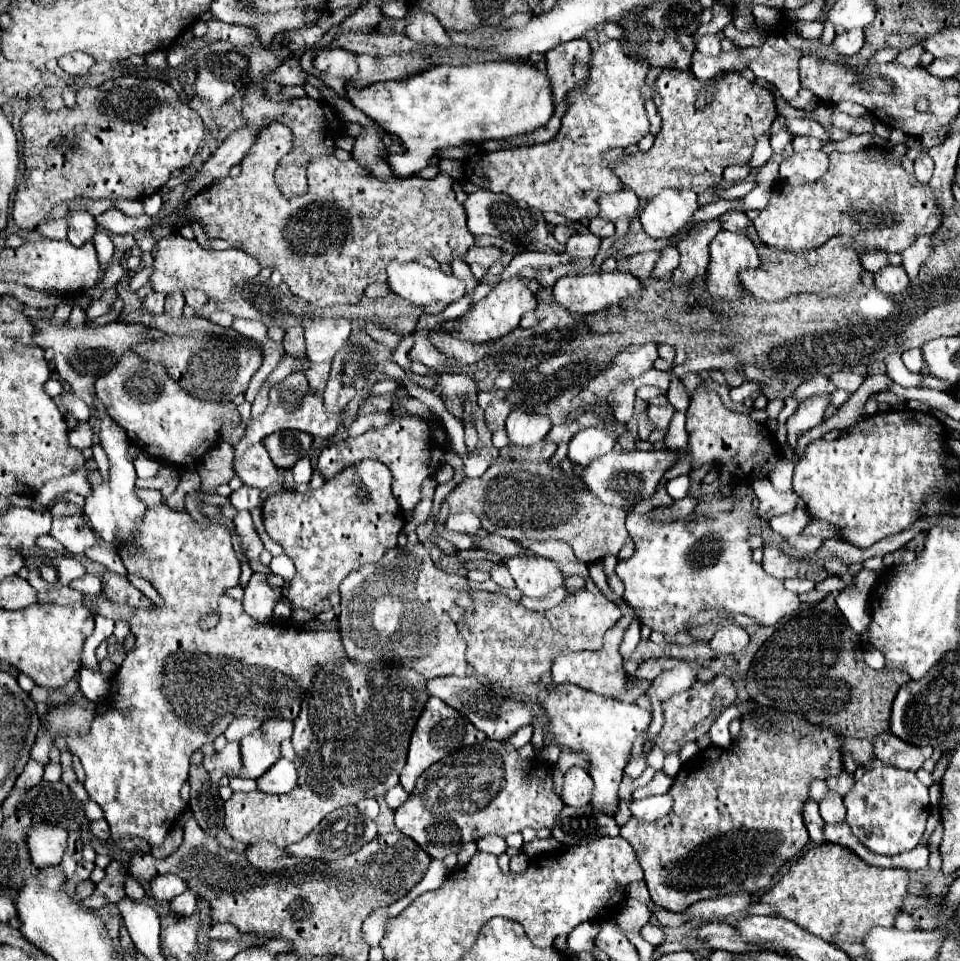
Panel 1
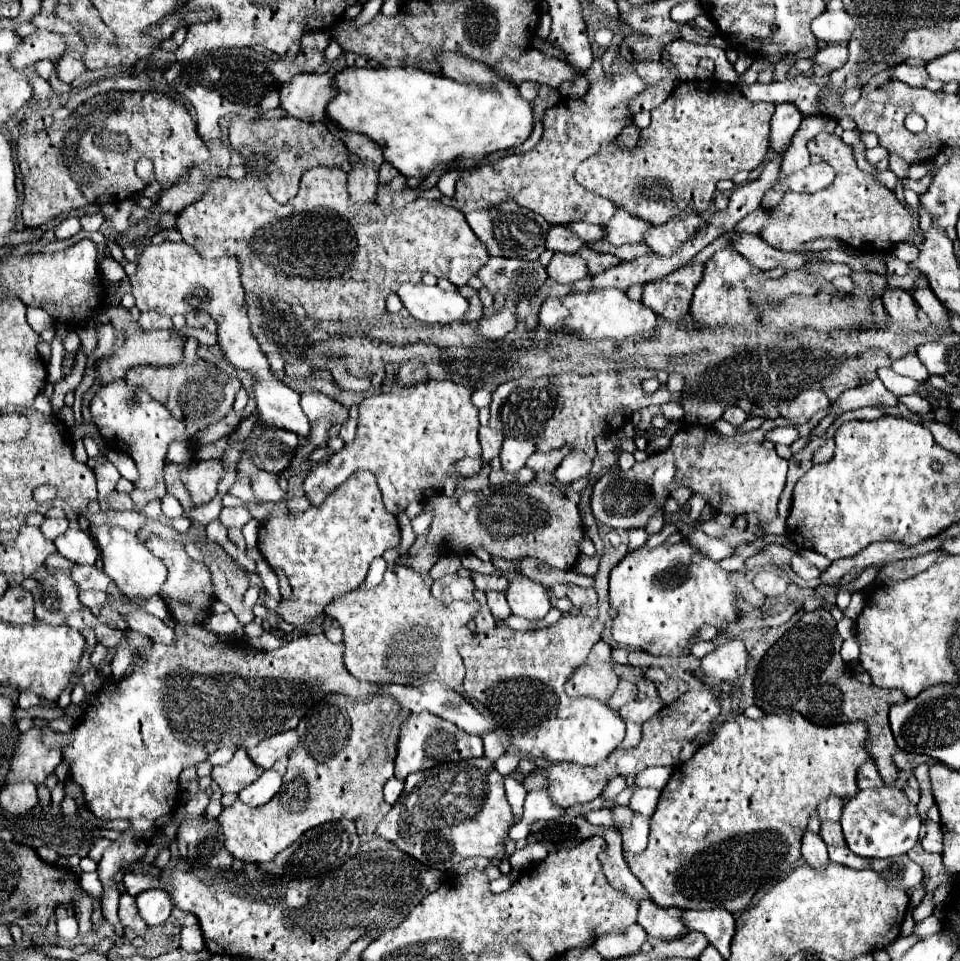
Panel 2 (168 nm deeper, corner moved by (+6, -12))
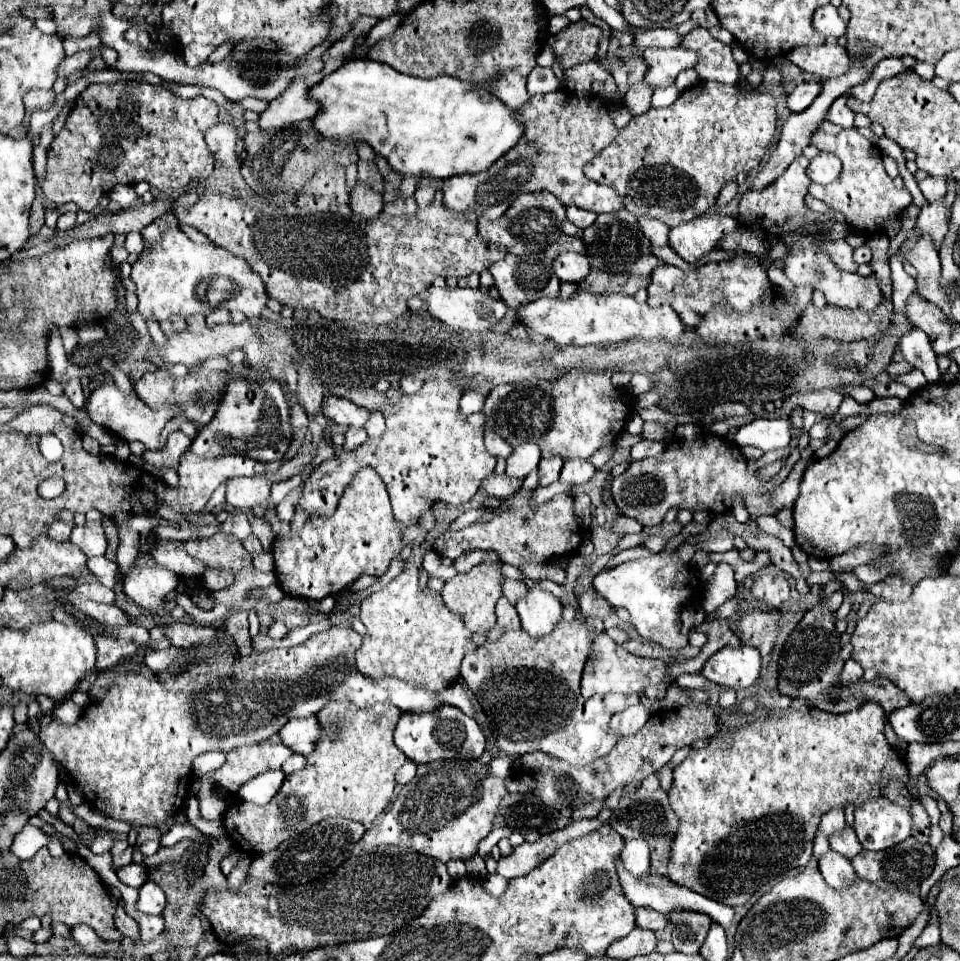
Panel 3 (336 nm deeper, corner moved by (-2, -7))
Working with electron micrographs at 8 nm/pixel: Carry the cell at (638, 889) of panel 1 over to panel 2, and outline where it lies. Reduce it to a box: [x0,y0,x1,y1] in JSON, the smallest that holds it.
[637,901,687,939]

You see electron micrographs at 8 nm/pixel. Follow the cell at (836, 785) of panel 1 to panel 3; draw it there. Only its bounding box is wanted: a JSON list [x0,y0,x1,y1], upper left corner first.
[819,808,845,836]

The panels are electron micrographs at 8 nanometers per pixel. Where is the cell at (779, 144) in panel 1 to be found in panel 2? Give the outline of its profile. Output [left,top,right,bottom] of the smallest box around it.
[771,103,803,149]

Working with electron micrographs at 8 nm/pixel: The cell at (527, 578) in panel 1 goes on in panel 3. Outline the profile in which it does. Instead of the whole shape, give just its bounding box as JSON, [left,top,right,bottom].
[517,586,563,638]

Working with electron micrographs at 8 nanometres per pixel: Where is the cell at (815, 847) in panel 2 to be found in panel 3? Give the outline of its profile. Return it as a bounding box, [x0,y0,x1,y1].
[819,850,855,888]

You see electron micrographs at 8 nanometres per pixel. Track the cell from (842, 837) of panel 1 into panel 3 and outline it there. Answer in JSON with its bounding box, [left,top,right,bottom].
[851,838,935,894]

